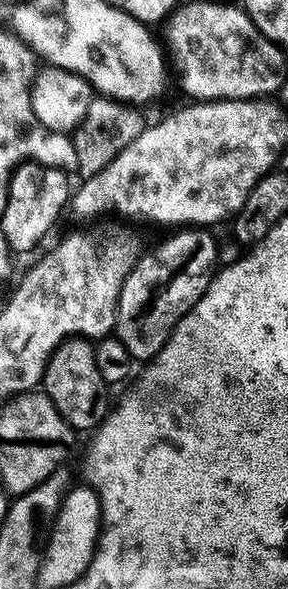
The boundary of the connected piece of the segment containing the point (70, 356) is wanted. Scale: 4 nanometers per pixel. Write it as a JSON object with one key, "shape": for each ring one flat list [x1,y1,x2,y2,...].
{"shape":[[86,337,64,339,56,347,46,367,42,368,41,375,43,394,49,396,63,420,76,432,90,432,103,422,109,410,109,385,101,377,101,373,97,373,97,357,92,340]]}

